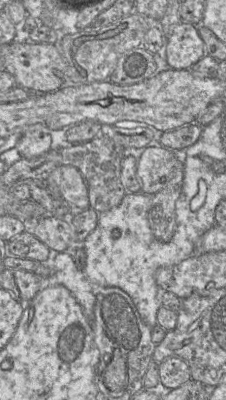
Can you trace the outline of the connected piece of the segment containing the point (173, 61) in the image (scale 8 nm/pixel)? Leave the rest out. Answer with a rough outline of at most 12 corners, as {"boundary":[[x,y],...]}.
{"boundary":[[181,22],[166,40],[165,62],[188,70],[204,55],[191,23]]}

